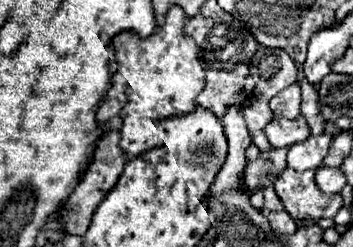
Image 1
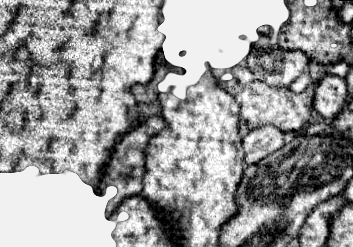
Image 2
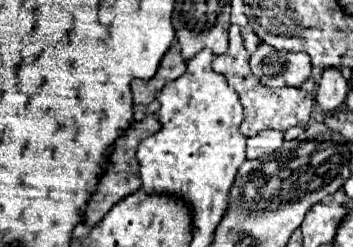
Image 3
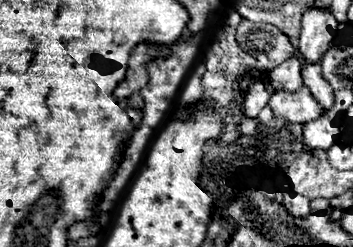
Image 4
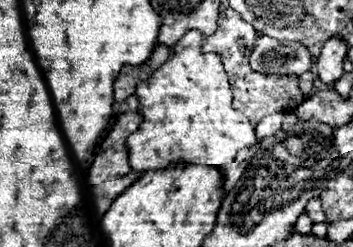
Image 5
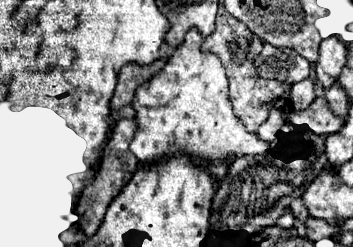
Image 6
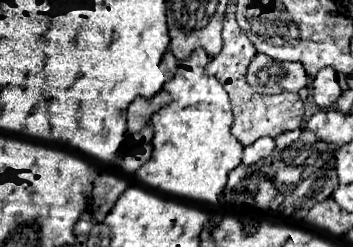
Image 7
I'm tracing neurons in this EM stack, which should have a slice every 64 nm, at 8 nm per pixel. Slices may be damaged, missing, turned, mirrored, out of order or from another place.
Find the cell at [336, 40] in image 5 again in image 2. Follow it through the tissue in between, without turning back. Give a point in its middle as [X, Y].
[331, 93]

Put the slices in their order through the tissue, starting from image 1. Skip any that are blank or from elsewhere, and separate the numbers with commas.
1, 4, 6, 5, 7, 3, 2

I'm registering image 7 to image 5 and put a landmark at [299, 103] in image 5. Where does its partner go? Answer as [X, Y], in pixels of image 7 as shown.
[298, 121]

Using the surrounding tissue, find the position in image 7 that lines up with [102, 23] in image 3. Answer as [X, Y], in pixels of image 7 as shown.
[101, 47]

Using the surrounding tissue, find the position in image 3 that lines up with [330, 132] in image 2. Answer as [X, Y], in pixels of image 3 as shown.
[330, 132]

